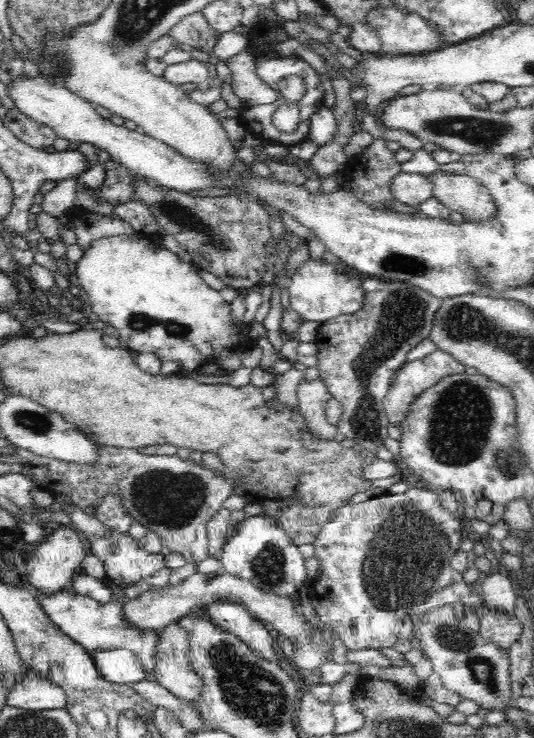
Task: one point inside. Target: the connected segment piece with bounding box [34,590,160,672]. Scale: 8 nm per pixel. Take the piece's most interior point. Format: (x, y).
(98, 627)

